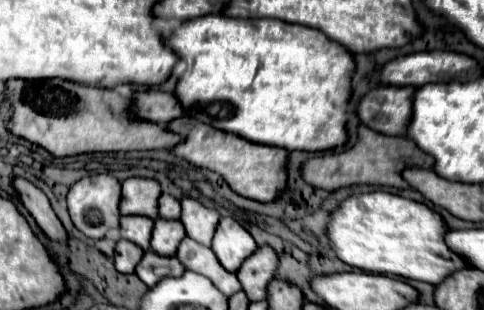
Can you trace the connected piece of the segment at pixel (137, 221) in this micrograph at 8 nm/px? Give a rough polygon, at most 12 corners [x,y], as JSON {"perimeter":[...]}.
{"perimeter":[[122,216],[120,238],[144,252],[150,248],[154,220]]}

